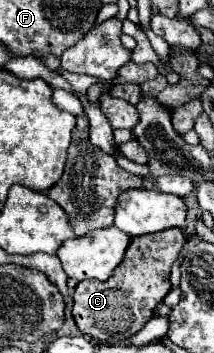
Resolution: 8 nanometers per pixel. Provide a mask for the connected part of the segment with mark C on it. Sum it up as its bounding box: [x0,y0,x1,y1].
[72,229,186,335]

